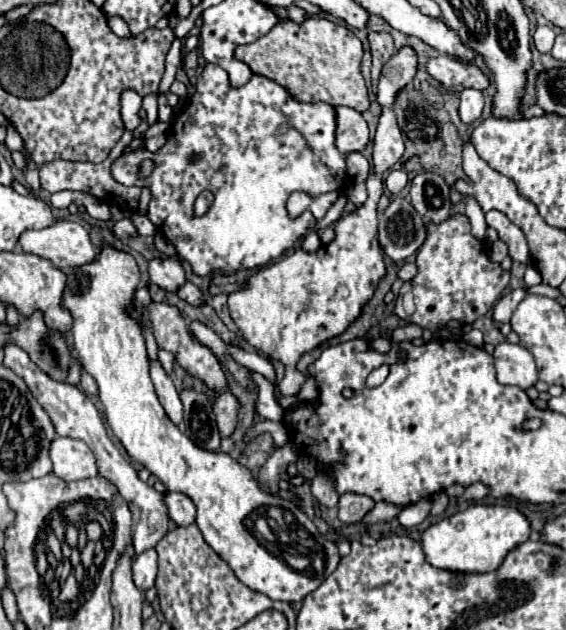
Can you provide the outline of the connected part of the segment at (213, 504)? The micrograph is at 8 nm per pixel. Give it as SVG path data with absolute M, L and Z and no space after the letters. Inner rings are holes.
M105 247L99 251L99 255L93 263L77 267L77 269L69 271L67 275L69 275L69 281L67 281L67 287L63 293L63 305L73 315L71 333L73 333L73 341L75 341L75 351L77 351L83 367L87 369L87 373L91 373L95 377L95 381L99 385L99 399L107 413L107 423L111 425L115 437L121 439L129 457L139 461L141 465L145 465L169 489L191 497L191 501L197 507L197 527L201 529L203 539L219 557L223 557L223 561L233 569L233 573L237 575L237 579L241 583L245 583L253 591L267 595L273 601L287 601L287 603L303 601L311 591L315 591L337 569L339 559L341 559L339 551L337 551L337 543L327 541L319 533L319 529L313 525L313 521L301 509L297 509L291 501L265 491L257 483L257 479L249 473L249 469L245 469L243 465L239 465L237 461L233 461L229 455L225 455L221 451L199 449L187 435L183 435L171 423L171 419L167 417L167 413L163 411L163 407L155 395L155 387L149 377L149 357L145 351L143 331L141 331L139 323L133 321L125 313L125 309L133 301L133 293L139 283L139 269L137 269L135 259L129 253L121 253L121 251ZM273 507L279 507L283 511L283 519L287 519L285 521L287 531L289 531L289 525L297 527L297 551L291 551L291 547L285 547L279 541L279 537L275 535L275 531L271 529L269 517L271 517Z

